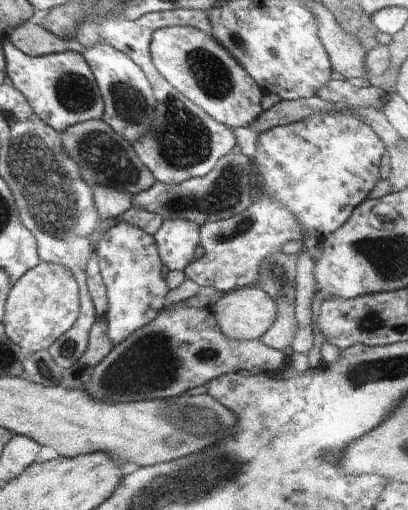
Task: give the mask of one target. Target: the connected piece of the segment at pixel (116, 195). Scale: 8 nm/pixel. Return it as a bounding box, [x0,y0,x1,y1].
[91,186,133,220]

